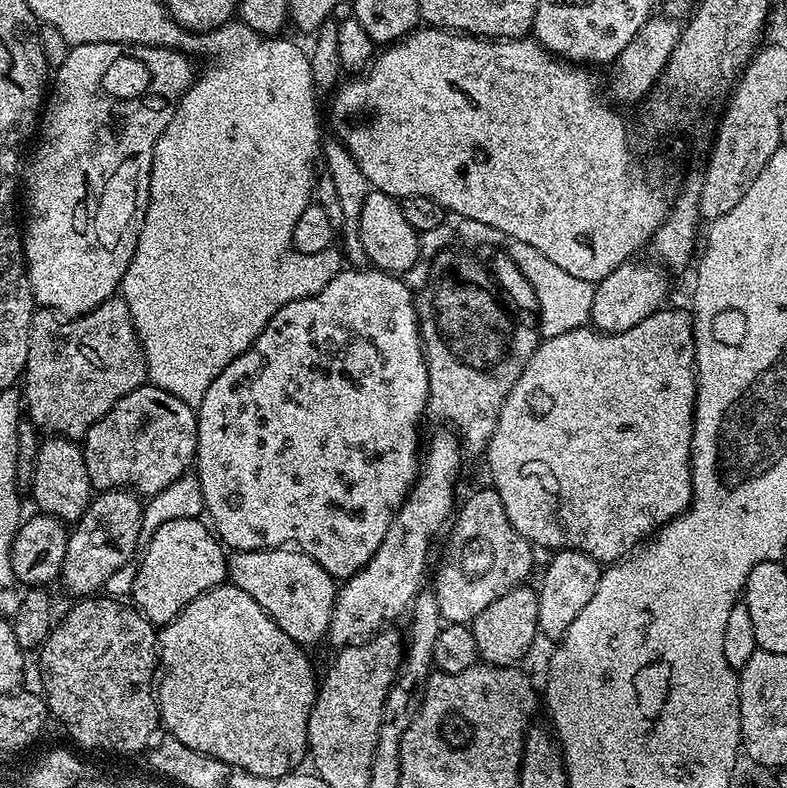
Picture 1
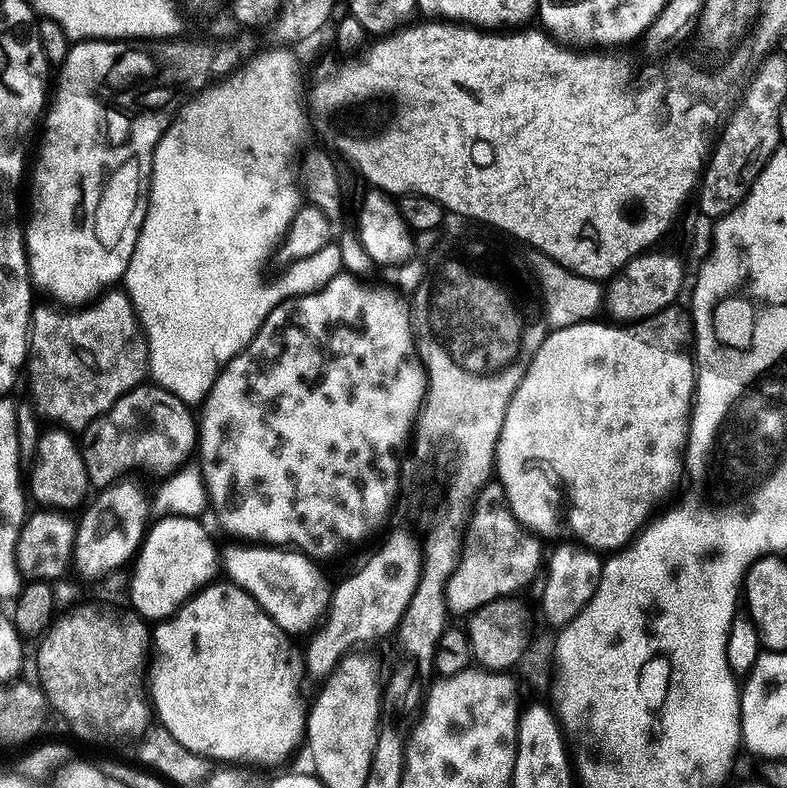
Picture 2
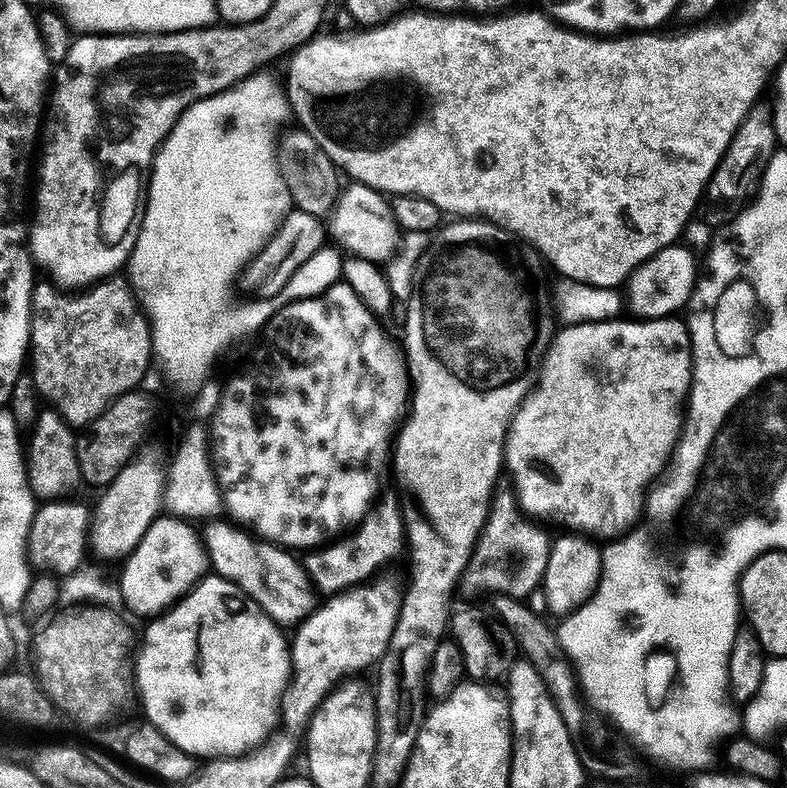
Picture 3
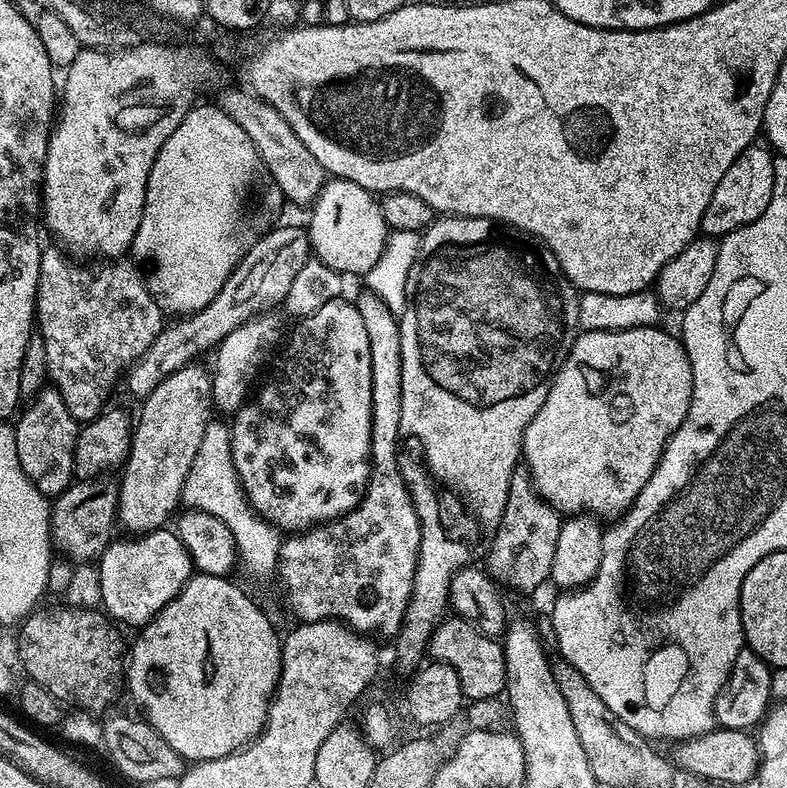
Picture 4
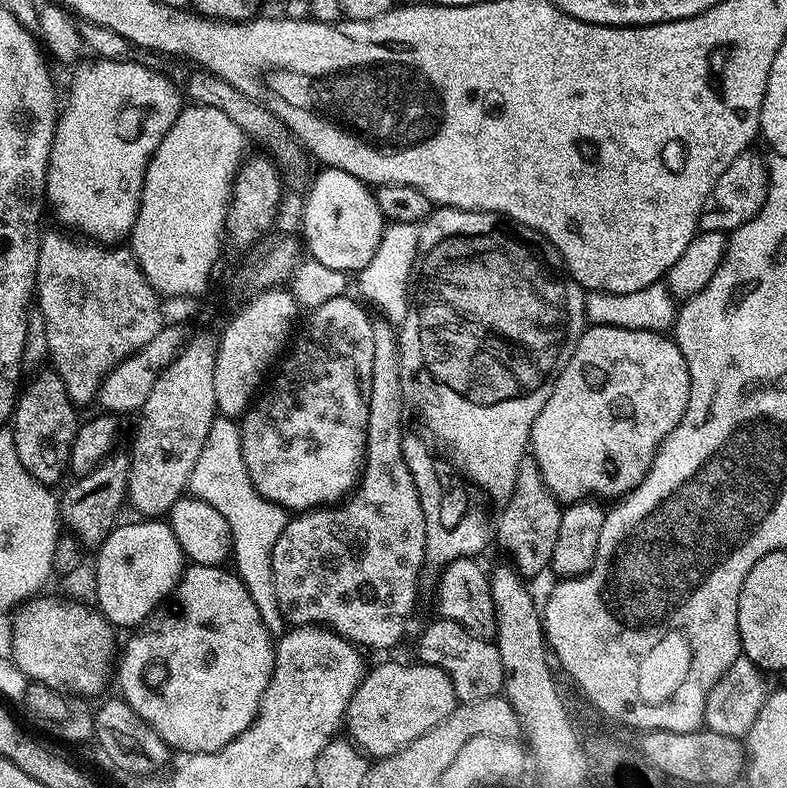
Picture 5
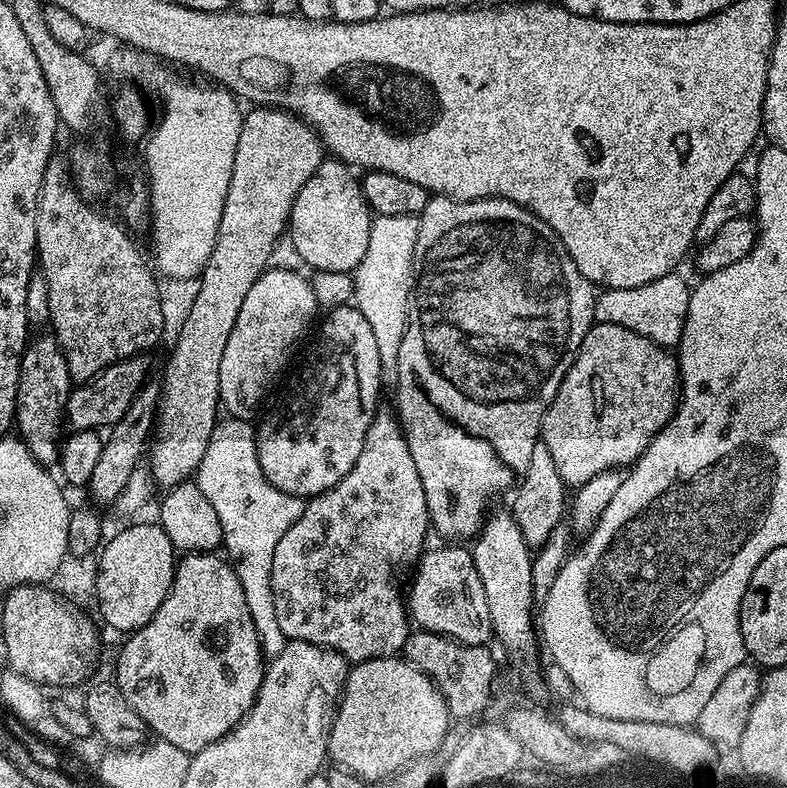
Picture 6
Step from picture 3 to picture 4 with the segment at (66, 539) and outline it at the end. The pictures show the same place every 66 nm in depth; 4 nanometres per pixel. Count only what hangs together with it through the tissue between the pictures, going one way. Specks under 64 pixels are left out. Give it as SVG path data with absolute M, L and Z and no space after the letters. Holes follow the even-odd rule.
M101 474L95 478L80 478L68 485L65 492L51 501L52 543L57 549L63 550L73 562L92 562L112 543L114 533L112 527L118 524L118 505L120 502L119 483L111 475Z

